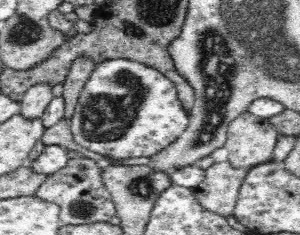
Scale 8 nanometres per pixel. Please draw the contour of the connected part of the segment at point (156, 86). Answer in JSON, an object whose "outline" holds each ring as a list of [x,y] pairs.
{"outline":[[[115,58],[94,67],[70,122],[76,144],[124,160],[154,156],[172,144],[186,130],[189,113],[178,98],[177,86],[165,74],[141,62]]]}

